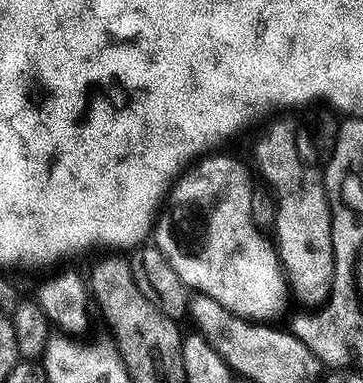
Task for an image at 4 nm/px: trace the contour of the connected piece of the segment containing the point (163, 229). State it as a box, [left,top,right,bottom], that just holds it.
[153,152,285,320]

